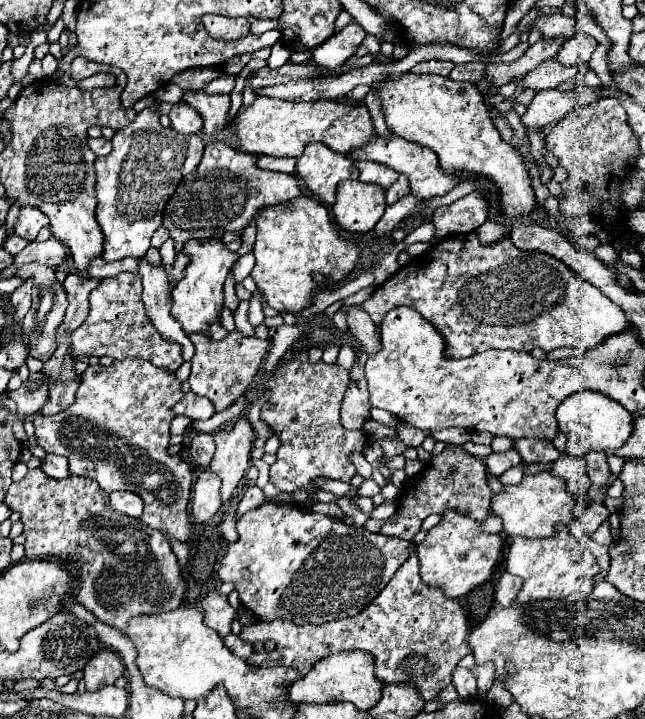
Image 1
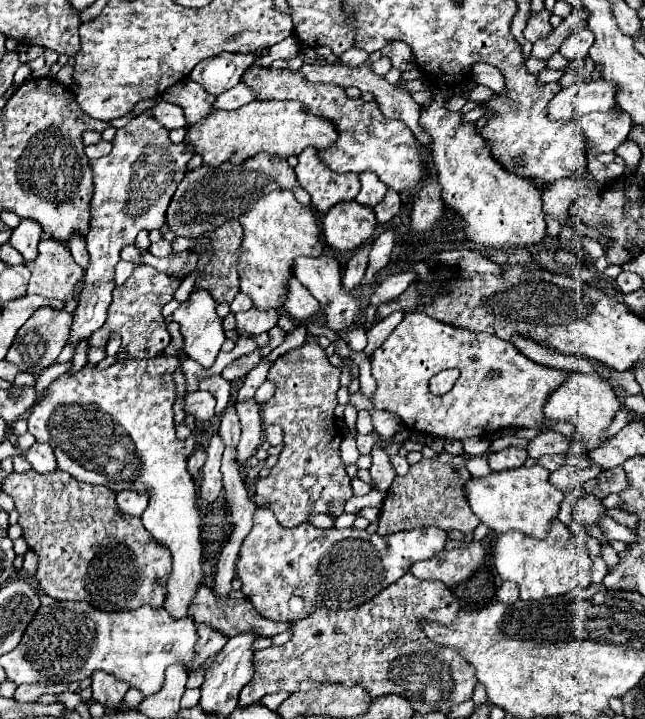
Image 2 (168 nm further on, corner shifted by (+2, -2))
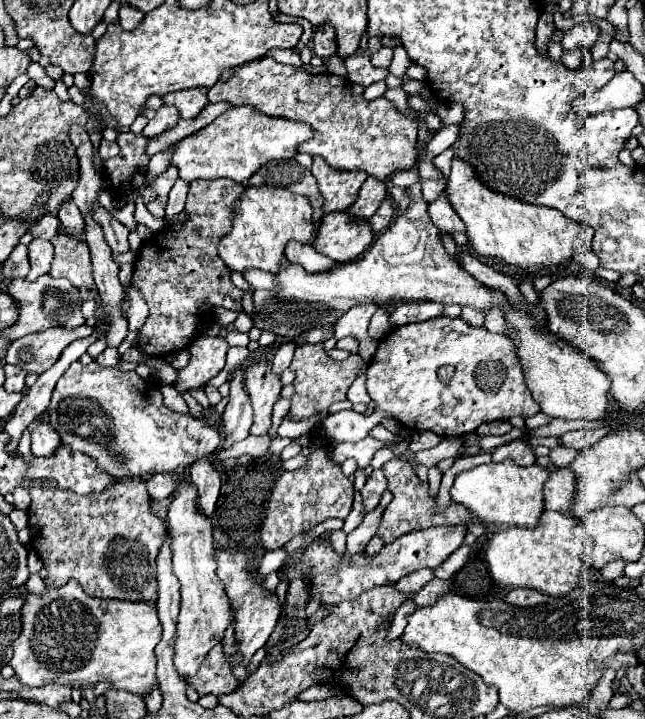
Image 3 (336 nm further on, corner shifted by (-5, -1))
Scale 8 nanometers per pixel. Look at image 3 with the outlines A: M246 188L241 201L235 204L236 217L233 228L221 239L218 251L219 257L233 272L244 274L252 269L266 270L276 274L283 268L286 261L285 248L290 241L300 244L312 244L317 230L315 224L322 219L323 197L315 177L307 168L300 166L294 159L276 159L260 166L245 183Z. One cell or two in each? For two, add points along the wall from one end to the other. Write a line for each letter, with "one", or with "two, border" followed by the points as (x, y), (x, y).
A: two, border (246, 187), (278, 186), (302, 194), (309, 202), (311, 217), (314, 221)

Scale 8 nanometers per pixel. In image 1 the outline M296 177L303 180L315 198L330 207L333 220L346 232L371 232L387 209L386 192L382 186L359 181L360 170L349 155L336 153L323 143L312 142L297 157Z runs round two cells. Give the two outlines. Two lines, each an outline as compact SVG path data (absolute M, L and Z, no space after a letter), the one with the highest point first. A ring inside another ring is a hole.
M312 142L297 157L296 177L303 180L315 198L331 207L339 182L359 179L360 170L349 155L336 153L323 143Z
M359 179L339 182L335 202L330 207L333 220L346 232L371 232L387 209L387 190Z

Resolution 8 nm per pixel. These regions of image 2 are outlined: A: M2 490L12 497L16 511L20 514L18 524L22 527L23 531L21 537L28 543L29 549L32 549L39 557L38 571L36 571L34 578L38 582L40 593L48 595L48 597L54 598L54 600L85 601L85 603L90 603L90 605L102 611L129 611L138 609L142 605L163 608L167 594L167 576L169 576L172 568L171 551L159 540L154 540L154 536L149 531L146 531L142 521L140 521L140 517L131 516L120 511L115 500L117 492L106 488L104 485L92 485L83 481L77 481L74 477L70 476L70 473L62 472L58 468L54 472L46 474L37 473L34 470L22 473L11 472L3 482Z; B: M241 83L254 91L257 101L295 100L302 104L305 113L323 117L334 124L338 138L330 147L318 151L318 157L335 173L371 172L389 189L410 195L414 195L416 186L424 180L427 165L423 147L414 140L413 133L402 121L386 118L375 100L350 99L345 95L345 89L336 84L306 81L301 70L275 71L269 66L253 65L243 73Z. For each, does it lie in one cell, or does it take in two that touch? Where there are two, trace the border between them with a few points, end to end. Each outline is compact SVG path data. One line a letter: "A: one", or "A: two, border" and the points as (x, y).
A: one
B: one

